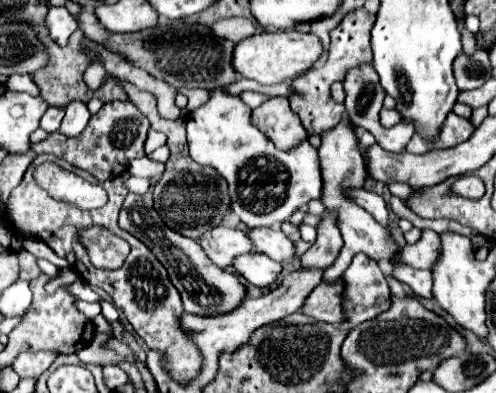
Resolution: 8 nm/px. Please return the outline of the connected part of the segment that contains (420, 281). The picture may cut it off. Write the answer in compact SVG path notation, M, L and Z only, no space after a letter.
M396 266L394 268L396 280L408 284L416 298L432 300L432 274L430 270L414 270L410 266Z

